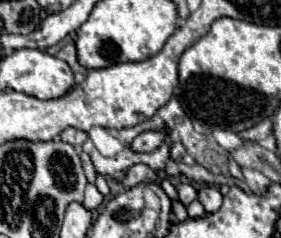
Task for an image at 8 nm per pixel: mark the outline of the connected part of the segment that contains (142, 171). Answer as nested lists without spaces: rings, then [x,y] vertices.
[[[132,164],[128,170],[126,170],[126,174],[124,174],[124,178],[120,180],[120,184],[128,190],[128,188],[132,188],[132,186],[136,186],[136,184],[150,184],[150,182],[156,182],[158,184],[158,174],[156,172],[152,172],[152,168],[148,168],[146,164]]]

